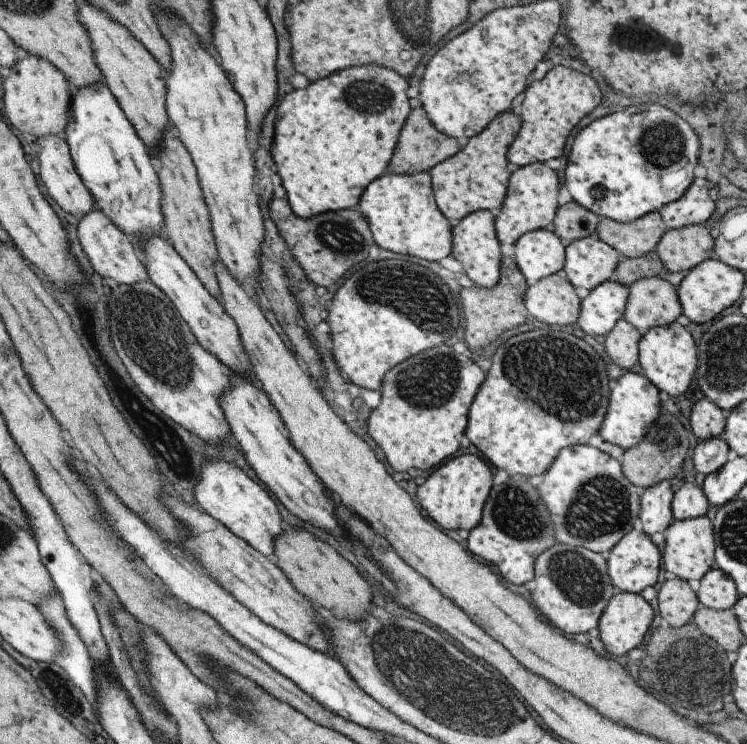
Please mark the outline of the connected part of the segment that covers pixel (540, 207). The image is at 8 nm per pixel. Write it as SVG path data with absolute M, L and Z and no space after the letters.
M545 162L532 163L512 169L508 194L501 208L495 213L495 230L500 244L514 244L527 232L545 229L556 218L559 207L561 178Z

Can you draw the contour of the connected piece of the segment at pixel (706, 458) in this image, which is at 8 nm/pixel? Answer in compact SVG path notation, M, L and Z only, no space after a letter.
M722 436L699 442L692 454L696 472L708 476L720 470L728 462L728 452L730 448Z

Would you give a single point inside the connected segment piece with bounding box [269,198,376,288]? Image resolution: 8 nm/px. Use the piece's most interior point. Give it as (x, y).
(326, 245)

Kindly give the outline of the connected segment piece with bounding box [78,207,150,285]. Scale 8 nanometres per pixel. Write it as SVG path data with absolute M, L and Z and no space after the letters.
M96 207L90 214L86 214L79 220L78 238L82 242L83 251L86 252L92 268L100 276L108 278L108 282L113 285L133 285L150 280L134 240L124 234L120 228L116 228L116 224L104 212Z

